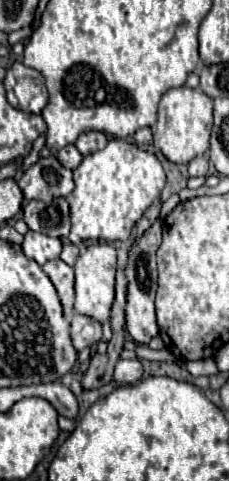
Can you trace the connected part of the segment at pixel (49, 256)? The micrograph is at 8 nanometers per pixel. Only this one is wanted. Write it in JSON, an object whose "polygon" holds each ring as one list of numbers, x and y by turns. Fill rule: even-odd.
{"polygon":[[28,230,28,234,24,236,24,242,22,242,22,250,30,260,36,260,40,266,44,266,48,260,54,260,60,256,62,244,58,238]]}

